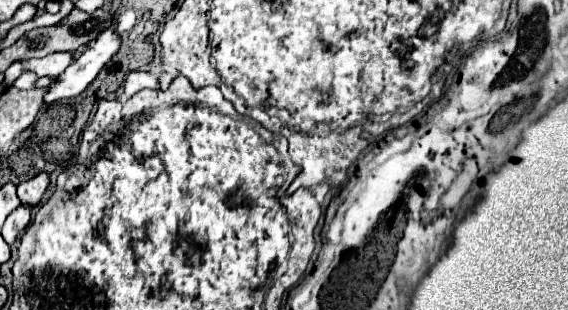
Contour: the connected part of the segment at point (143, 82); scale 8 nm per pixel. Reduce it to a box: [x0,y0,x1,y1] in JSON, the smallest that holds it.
[124,72,158,98]

